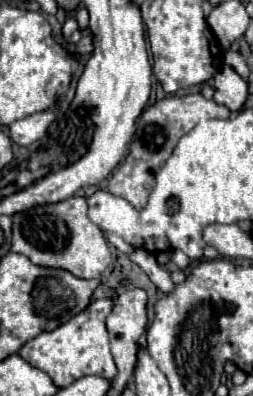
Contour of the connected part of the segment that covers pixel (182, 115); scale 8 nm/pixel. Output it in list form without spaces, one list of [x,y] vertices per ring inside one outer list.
[[[199,93],[185,95],[185,97],[167,97],[167,99],[157,101],[153,107],[145,109],[143,115],[139,117],[131,151],[127,159],[123,161],[123,165],[119,165],[121,169],[117,167],[115,173],[111,175],[109,181],[115,187],[107,187],[107,191],[127,199],[135,209],[141,209],[147,203],[157,169],[169,159],[169,155],[175,149],[177,139],[185,135],[187,131],[191,131],[203,119],[227,119],[227,117],[229,117],[229,111],[225,107],[203,99]]]

